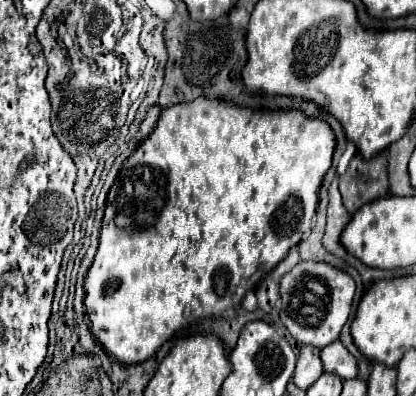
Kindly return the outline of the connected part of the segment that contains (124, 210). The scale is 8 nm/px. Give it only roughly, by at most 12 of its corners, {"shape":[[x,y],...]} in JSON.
{"shape":[[162,109],[106,197],[90,331],[138,365],[310,231],[334,133]]}

